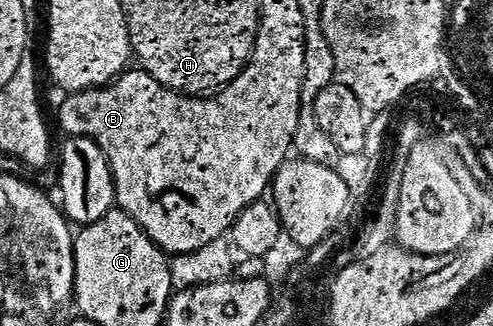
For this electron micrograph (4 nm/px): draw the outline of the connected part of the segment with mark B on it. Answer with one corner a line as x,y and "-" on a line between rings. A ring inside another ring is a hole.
133,68
122,74
116,82
109,83
108,86
70,93
66,97
69,99
61,106
61,126
66,130
66,135
93,139
108,155
111,175
113,174
114,180
117,181
115,184
116,205
140,223
153,242
173,256
176,254
196,255
203,248
210,246
212,242
221,242
224,234
236,223
237,217
248,206
266,197
267,191
272,187
273,179
280,173
287,161
285,146
289,146
289,138
298,138
293,135
293,126
303,126
303,118
297,115
297,110
269,110
269,106
277,102
277,98
273,98
273,90
277,90
273,82
234,82
216,96
182,96
177,91
168,90
166,86
159,84
159,80
152,78
143,68

